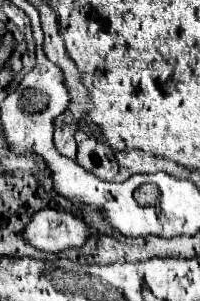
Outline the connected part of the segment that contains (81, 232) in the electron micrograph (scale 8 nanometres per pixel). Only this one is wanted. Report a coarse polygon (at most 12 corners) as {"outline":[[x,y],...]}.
{"outline":[[55,207],[37,211],[25,229],[33,247],[79,249],[93,229]]}

